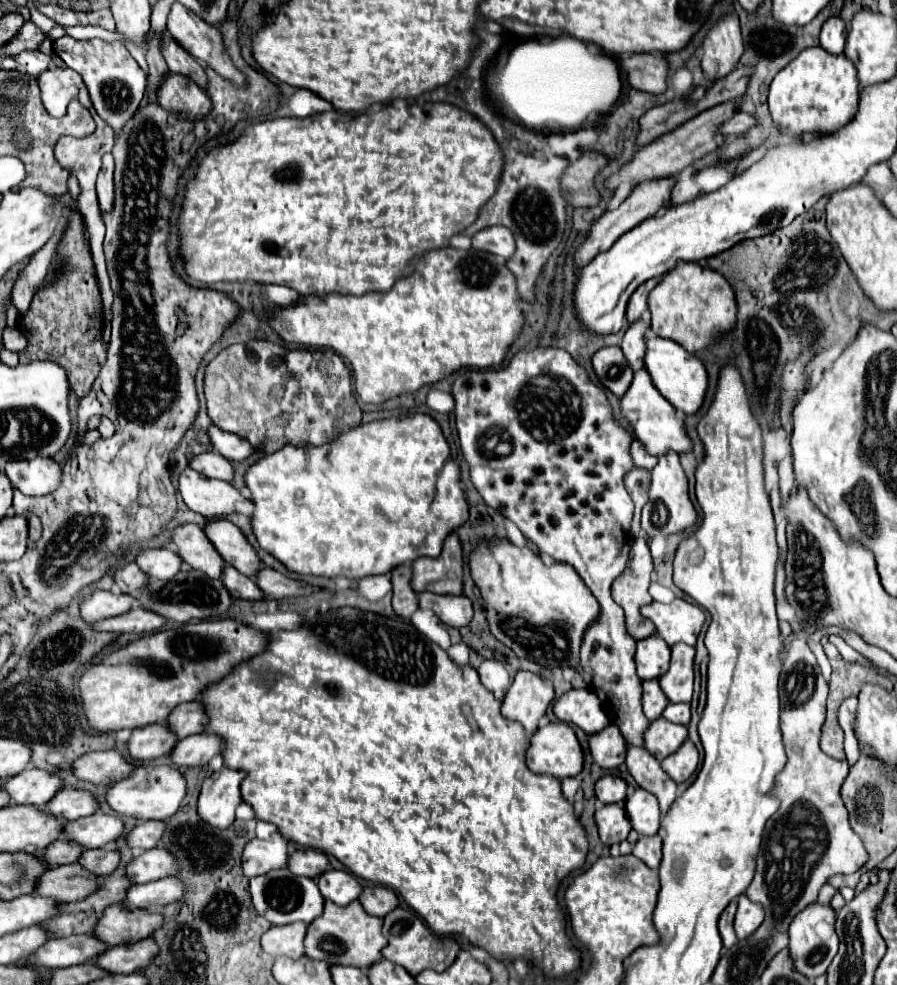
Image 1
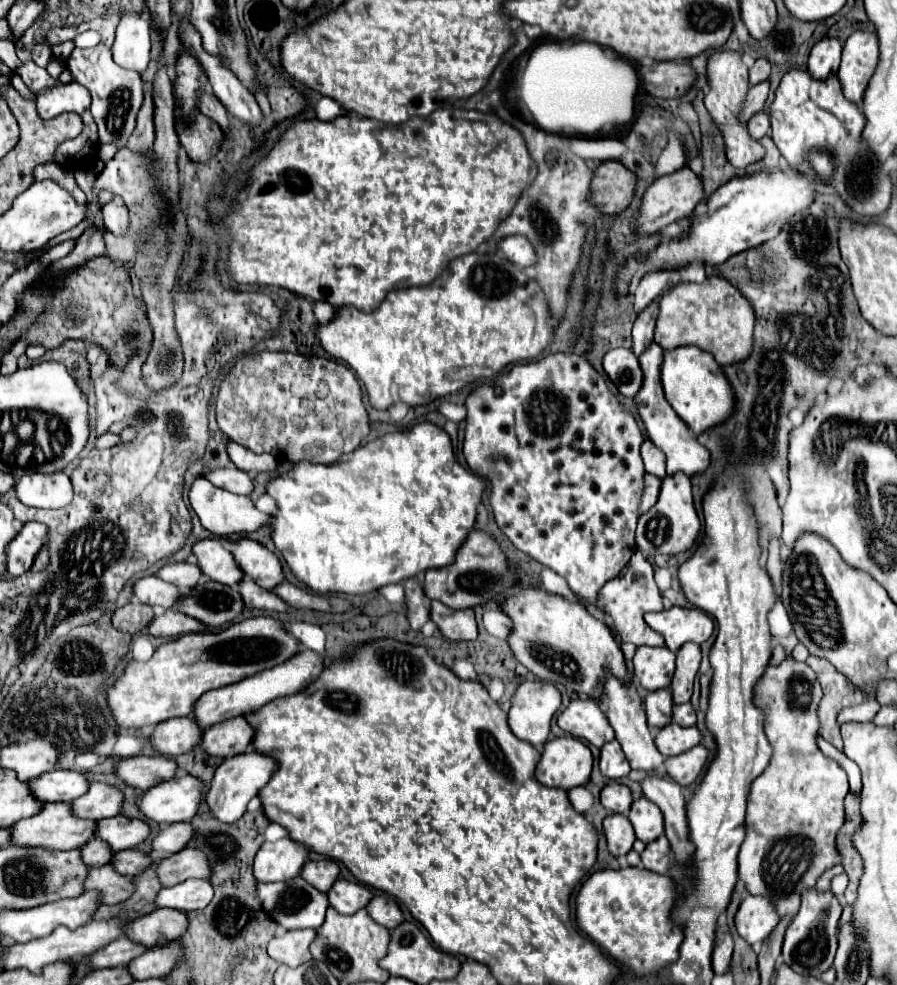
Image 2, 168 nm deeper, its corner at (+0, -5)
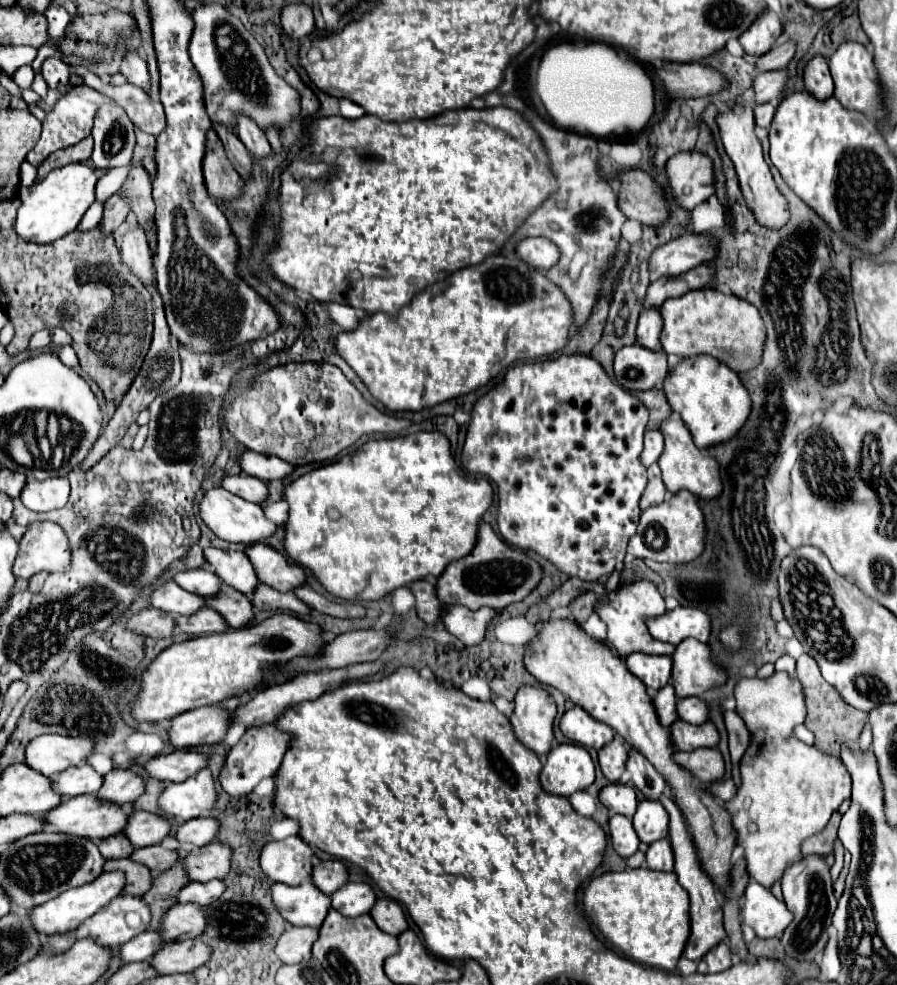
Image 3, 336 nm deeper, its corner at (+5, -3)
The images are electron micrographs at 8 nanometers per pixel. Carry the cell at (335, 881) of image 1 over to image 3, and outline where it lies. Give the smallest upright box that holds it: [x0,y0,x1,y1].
[331,883,377,917]

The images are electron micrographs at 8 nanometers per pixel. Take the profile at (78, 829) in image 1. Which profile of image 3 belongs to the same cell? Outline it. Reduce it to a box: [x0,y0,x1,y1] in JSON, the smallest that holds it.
[125,811,171,847]

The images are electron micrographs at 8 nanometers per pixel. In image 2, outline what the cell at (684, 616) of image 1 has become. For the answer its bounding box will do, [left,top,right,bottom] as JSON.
[646,607,714,653]

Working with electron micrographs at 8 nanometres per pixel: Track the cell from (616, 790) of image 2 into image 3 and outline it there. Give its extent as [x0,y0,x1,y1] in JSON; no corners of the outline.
[599,783,637,817]

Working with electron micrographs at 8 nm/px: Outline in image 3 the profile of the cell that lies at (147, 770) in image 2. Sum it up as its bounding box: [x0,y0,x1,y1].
[145,749,207,783]

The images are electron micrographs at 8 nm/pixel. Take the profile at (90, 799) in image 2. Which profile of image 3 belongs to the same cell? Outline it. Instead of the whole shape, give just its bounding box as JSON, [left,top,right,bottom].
[99,769,145,803]

